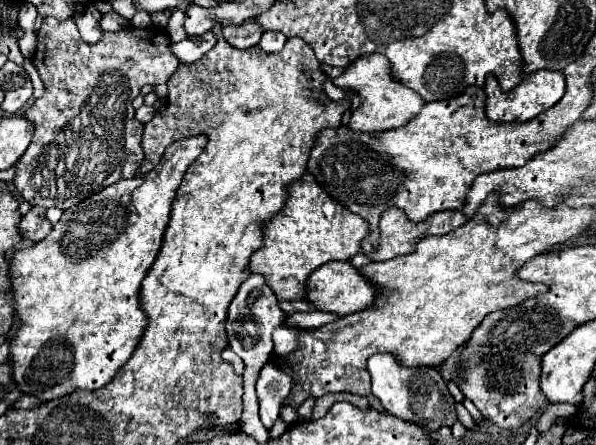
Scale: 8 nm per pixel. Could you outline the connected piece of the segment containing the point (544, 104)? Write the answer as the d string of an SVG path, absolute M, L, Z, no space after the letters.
M538 70L538 72L528 74L520 86L506 93L502 92L502 88L498 88L496 76L490 74L490 76L486 76L484 90L488 94L486 116L492 122L528 122L528 120L536 118L540 112L544 112L550 106L554 106L564 96L566 81L561 71Z

